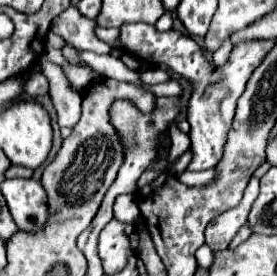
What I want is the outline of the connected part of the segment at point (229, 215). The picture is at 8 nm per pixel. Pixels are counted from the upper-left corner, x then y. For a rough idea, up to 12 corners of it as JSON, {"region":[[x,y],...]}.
{"region":[[252,176],[242,202],[216,216],[206,228],[212,250],[228,248],[246,224],[246,214],[258,196]]}

